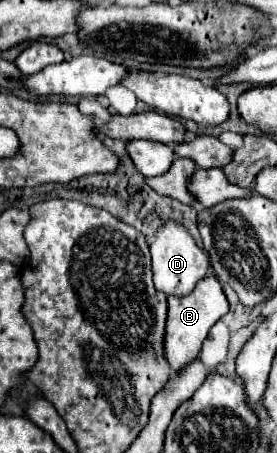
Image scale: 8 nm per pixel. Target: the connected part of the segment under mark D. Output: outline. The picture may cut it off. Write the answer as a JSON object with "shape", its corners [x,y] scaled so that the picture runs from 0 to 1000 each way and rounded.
{"shape":[[[639,486],[588,490],[588,499],[560,512],[560,530],[538,539],[538,547],[545,547],[545,574],[552,574],[560,636],[596,649],[668,653],[747,605],[747,592],[755,592],[747,561],[704,539],[690,517]]]}

